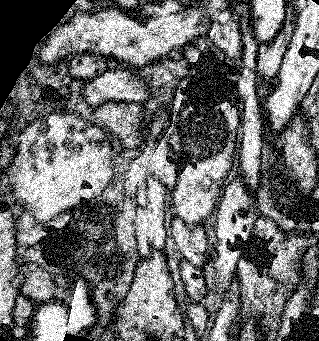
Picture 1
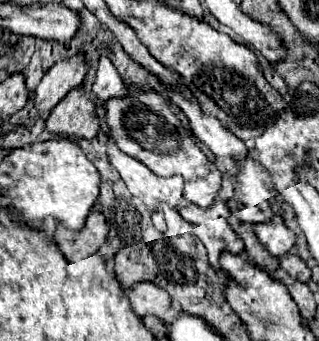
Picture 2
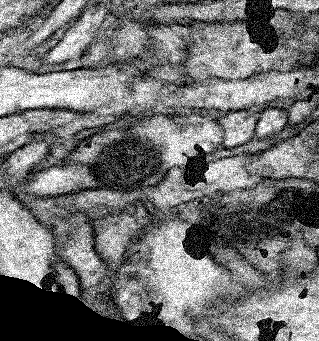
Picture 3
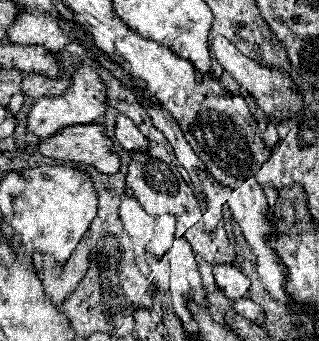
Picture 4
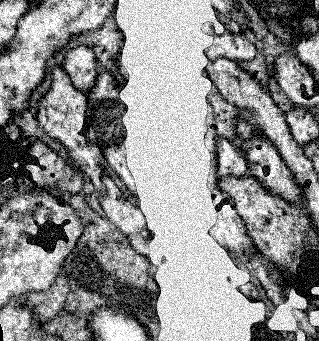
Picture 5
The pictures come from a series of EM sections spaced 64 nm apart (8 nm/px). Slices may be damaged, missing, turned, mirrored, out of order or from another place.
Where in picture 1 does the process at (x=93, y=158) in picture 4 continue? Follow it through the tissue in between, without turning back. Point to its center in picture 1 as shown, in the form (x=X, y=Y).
(x=121, y=118)

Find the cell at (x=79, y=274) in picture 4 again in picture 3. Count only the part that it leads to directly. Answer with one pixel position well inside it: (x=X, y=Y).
(x=247, y=278)

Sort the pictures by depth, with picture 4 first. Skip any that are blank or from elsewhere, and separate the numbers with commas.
4, 2, 1, 3, 5

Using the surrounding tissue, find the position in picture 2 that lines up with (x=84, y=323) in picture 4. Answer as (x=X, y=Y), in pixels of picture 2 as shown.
(x=137, y=271)

